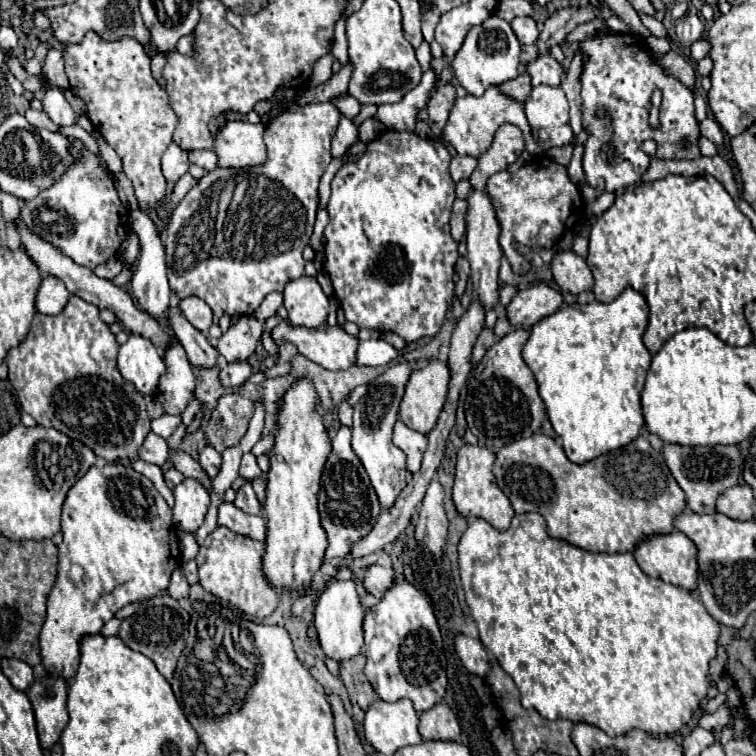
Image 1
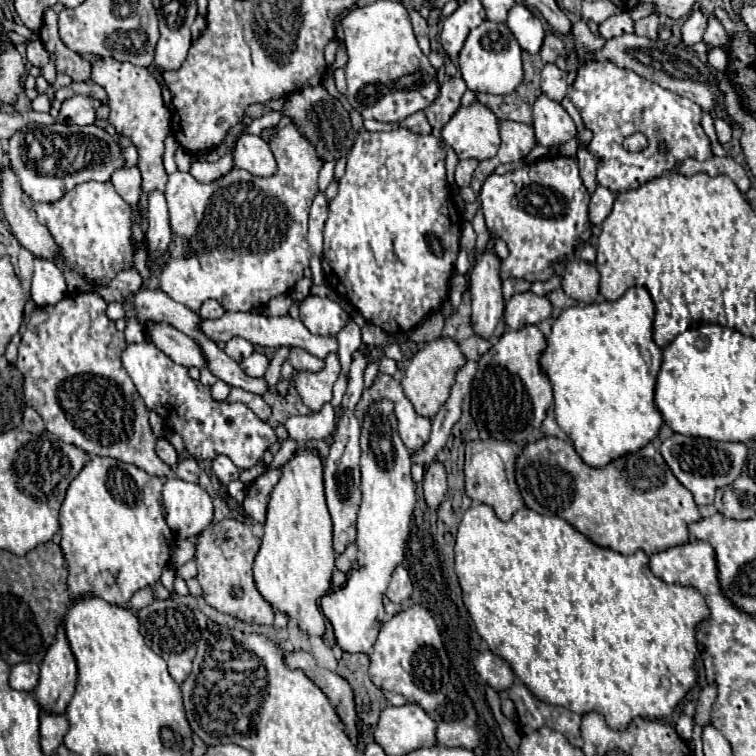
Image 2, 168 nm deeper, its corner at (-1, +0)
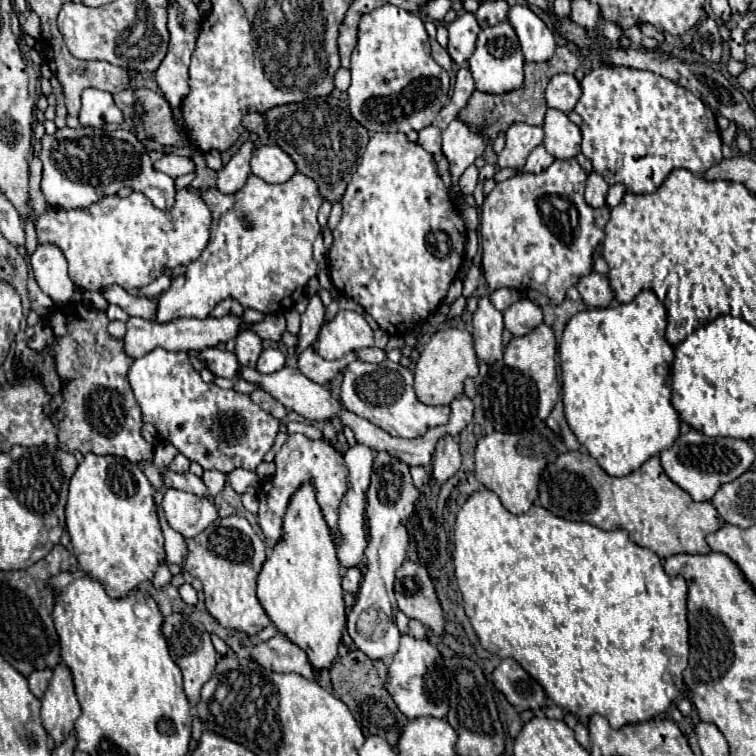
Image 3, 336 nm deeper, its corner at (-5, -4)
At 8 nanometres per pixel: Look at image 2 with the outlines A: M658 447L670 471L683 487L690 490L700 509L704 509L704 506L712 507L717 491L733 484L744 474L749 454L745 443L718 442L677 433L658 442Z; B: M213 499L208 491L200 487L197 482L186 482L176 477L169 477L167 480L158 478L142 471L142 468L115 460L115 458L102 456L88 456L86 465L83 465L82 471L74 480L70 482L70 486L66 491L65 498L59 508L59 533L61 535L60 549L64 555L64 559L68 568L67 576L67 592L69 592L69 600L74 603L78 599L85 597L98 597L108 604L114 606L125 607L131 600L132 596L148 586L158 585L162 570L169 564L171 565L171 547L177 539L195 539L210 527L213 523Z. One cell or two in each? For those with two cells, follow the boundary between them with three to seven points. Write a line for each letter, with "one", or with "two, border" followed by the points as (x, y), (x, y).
A: one
B: two, border (165, 480), (161, 491), (165, 522), (177, 538)

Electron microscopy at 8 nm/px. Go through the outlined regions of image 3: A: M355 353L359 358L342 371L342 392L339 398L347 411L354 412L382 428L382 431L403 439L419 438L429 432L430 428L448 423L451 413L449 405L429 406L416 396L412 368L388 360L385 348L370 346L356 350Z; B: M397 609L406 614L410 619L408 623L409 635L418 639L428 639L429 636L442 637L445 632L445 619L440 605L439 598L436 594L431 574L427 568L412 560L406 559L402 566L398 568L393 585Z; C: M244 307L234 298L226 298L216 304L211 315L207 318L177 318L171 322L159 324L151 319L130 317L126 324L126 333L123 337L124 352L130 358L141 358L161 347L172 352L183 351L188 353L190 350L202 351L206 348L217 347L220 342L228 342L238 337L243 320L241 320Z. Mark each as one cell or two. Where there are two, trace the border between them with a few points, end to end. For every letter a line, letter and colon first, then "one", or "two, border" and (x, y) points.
A: two, border (358, 358), (371, 363), (378, 363), (387, 359)
B: two, border (410, 619), (417, 619), (430, 635)
C: two, border (210, 315), (221, 317), (232, 314), (240, 317)

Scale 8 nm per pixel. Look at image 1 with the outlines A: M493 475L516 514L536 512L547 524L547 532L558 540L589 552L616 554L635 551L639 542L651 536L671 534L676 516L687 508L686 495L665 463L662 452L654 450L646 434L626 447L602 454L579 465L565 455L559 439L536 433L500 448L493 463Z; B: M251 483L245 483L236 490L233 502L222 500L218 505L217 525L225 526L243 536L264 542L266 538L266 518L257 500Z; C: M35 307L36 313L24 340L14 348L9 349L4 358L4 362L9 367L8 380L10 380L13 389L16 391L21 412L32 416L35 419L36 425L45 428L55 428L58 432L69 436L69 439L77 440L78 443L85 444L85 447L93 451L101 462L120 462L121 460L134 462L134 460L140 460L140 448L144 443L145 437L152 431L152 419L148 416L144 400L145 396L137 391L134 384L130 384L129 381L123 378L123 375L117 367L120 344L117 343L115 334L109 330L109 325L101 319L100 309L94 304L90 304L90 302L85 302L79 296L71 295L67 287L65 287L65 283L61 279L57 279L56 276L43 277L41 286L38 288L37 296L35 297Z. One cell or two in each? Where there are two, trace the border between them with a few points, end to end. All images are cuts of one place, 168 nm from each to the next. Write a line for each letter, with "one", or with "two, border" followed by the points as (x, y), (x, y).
A: one
B: two, border (232, 503), (251, 514), (262, 514)
C: two, border (72, 295), (56, 314), (48, 315), (38, 310), (36, 311)

